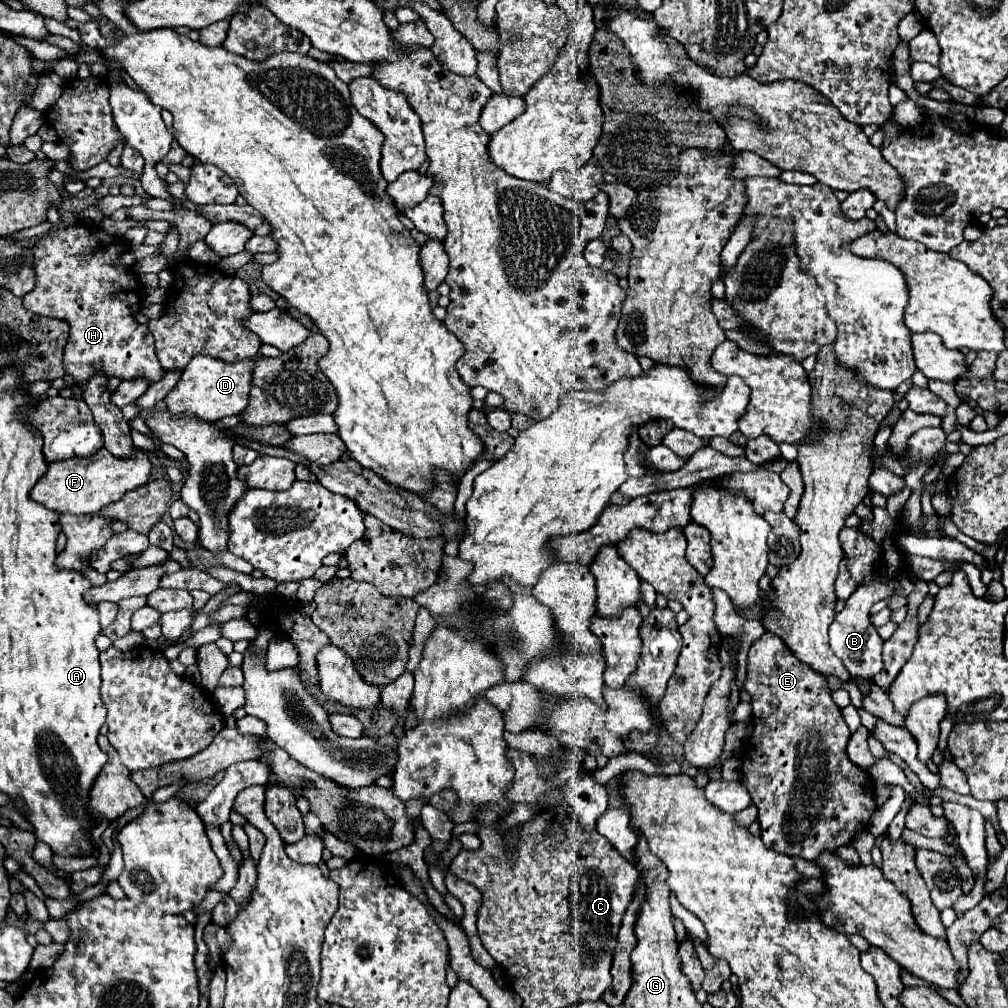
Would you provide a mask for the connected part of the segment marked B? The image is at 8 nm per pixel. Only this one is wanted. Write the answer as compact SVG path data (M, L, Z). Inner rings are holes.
M878 577L870 583L860 585L858 591L850 595L846 607L834 617L830 625L830 647L842 659L844 667L850 671L852 677L872 679L876 673L882 671L882 639L878 637L878 631L870 623L870 607L882 599L888 599L892 591L894 583L892 579L886 577Z

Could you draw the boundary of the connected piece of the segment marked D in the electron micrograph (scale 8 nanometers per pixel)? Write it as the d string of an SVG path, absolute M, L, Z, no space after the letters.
M198 353L184 367L180 381L166 395L164 403L170 409L170 413L174 413L174 415L194 413L194 415L202 417L204 421L218 421L218 419L228 417L228 415L238 415L248 405L252 369L254 369L254 359L238 361L238 363L226 363L222 359L214 359L214 357Z

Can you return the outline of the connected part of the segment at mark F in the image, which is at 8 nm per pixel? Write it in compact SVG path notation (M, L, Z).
M134 447L134 455L128 459L114 457L110 451L100 449L94 457L72 457L70 461L50 463L44 477L36 483L30 497L44 507L58 513L98 513L102 507L120 501L128 491L134 491L148 483L152 465L146 451Z

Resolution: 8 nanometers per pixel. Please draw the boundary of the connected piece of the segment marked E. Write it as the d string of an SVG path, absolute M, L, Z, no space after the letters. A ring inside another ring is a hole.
M764 633L748 651L744 689L752 697L754 717L748 747L742 747L742 783L750 791L752 803L758 807L760 837L764 845L776 853L802 857L806 861L816 861L824 851L836 851L840 845L850 845L854 835L868 827L876 803L868 773L846 761L850 731L830 697L828 683L808 665L802 665L774 633Z

